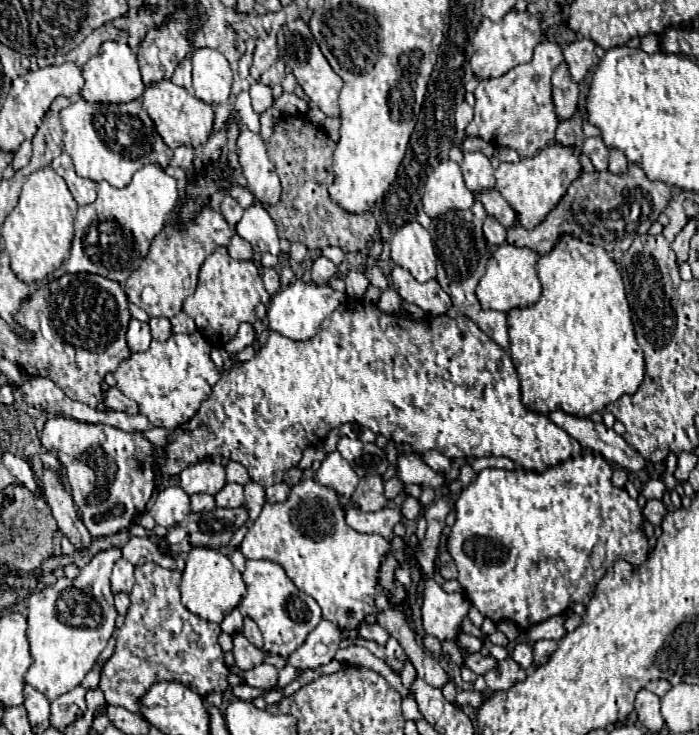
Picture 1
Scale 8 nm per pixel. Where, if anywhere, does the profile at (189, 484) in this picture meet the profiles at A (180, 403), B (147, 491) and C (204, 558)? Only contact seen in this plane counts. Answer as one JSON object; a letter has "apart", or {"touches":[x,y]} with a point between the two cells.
{"A":"apart","B":"apart","C":"apart"}

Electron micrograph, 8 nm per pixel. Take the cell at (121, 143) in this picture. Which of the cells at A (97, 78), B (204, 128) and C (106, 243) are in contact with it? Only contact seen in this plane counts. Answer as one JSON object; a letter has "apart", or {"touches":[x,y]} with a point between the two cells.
{"A":{"touches":[107,103]},"B":{"touches":[148,115]},"C":{"touches":[131,177]}}

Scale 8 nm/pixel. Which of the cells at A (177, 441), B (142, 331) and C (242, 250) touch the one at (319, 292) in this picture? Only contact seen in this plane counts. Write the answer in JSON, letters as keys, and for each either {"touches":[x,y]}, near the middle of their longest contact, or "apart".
{"A":{"touches":[317,331]},"B":"apart","C":"apart"}

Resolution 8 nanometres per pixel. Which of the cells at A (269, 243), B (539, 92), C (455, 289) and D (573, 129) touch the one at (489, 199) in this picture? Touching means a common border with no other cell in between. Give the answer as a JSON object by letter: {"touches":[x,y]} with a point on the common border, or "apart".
{"A":"apart","B":"apart","C":{"touches":[481,204]},"D":"apart"}

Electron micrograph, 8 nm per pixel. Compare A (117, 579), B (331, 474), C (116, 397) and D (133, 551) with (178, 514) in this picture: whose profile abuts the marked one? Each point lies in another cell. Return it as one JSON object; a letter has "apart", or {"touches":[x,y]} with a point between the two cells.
{"A":"apart","B":"apart","C":"apart","D":"apart"}

